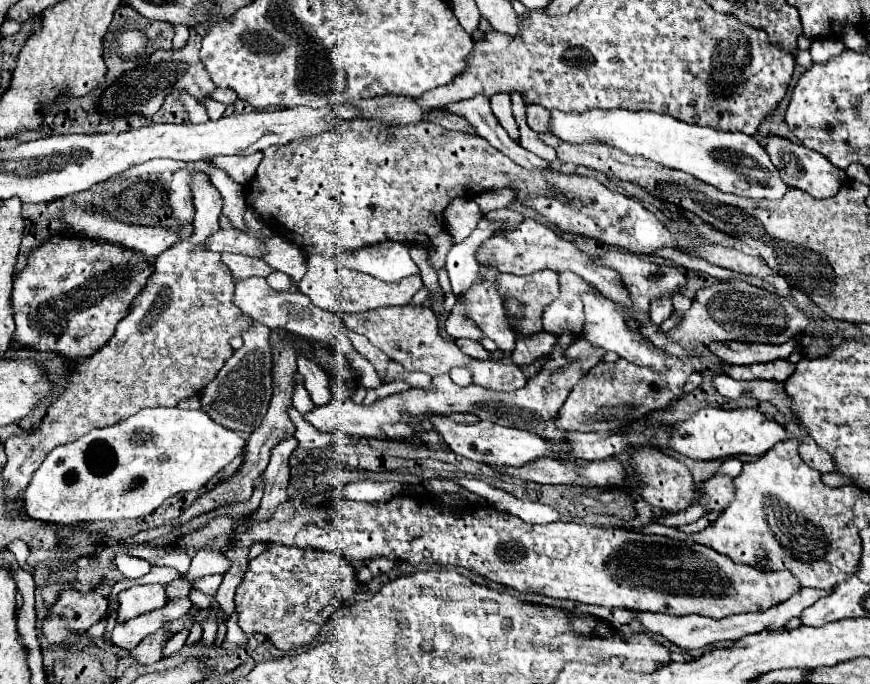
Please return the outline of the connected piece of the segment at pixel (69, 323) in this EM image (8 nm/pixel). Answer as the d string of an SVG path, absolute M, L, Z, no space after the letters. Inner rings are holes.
M50 238L34 248L22 272L14 276L12 308L16 320L16 332L12 342L20 348L36 352L54 352L62 358L76 362L98 352L116 330L116 324L128 314L134 298L146 286L146 280L154 272L154 258L146 258L142 252L130 250L120 244L88 238Z

